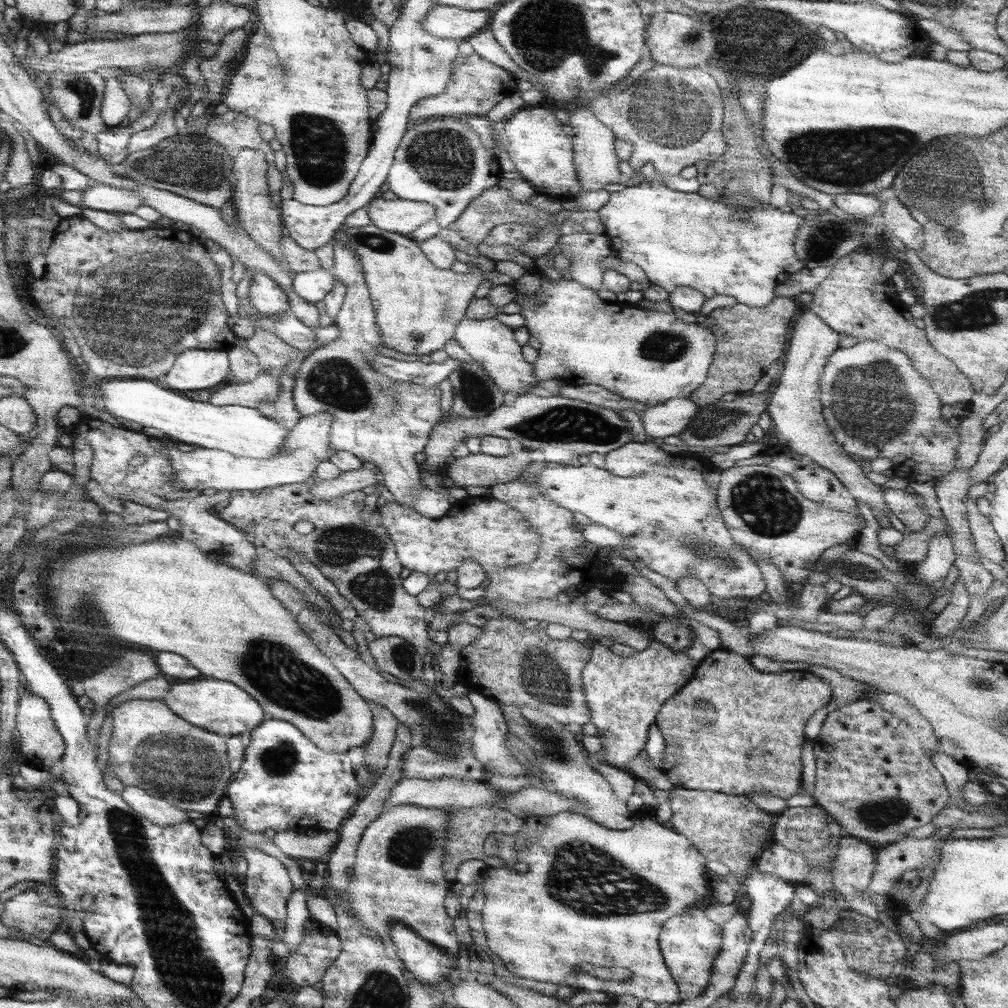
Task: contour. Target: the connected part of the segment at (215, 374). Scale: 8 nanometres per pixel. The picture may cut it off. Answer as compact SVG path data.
M188 349L174 357L164 382L172 390L204 390L222 384L228 374L226 351Z

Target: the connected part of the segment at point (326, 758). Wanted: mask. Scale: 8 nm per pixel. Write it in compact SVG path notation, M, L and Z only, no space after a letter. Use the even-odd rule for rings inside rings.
M265 718L251 731L251 735L245 745L241 767L226 792L234 807L234 820L238 826L254 834L264 833L268 828L276 833L301 832L309 828L338 831L365 790L365 786L356 778L354 768L351 768L347 753L336 754L320 750L294 724L284 720Z

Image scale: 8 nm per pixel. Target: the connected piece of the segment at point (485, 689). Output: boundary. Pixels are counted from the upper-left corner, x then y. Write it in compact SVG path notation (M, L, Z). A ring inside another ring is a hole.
M508 617L493 618L483 633L460 649L460 684L482 693L499 704L530 706L552 720L574 729L586 724L590 711L585 703L582 669L590 658L590 644L571 637L552 640L544 628L526 629L523 622Z

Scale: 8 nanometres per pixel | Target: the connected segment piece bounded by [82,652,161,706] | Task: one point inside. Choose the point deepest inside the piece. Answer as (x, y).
(133, 668)

